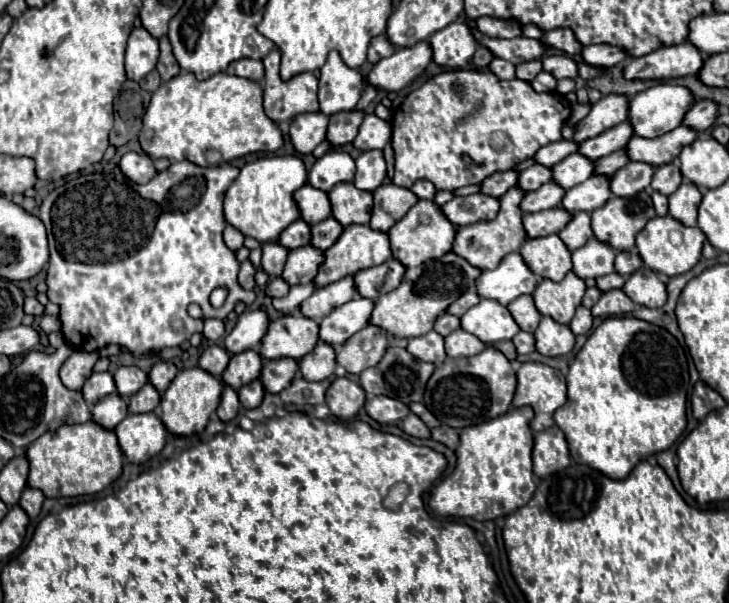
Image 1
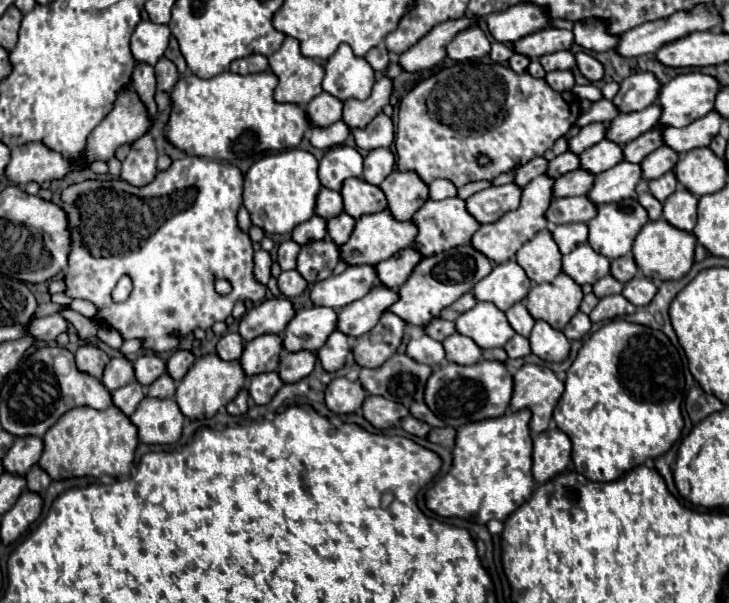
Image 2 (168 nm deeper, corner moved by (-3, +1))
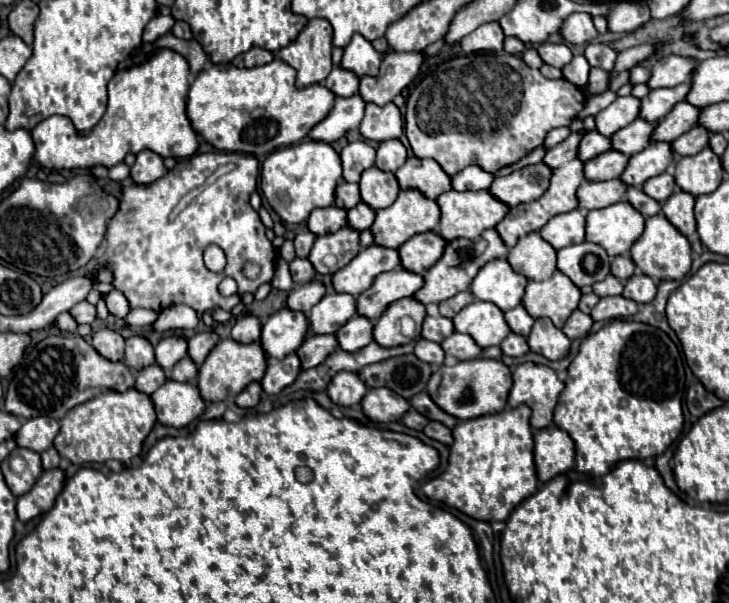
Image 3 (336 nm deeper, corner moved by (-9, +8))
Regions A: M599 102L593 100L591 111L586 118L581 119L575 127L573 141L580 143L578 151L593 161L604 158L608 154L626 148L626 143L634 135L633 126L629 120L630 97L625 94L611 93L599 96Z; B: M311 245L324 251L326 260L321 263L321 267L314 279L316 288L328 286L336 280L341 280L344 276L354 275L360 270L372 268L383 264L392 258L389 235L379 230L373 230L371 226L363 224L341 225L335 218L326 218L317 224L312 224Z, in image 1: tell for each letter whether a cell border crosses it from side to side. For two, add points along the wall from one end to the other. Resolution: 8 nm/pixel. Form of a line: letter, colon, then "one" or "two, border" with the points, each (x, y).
A: two, border (628, 119), (624, 119), (596, 135), (579, 142)
B: two, border (343, 227), (338, 238), (323, 250)

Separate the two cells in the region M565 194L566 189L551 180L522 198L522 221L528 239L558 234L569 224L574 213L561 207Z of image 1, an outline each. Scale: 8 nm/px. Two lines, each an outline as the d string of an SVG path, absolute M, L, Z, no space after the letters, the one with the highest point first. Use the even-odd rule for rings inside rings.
M551 180L551 182L539 187L538 190L527 192L525 198L522 198L521 201L522 213L539 212L554 206L561 206L565 194L566 189Z
M554 206L548 210L539 212L524 213L522 219L528 239L549 236L549 234L558 234L570 220L574 213L562 209L561 206Z

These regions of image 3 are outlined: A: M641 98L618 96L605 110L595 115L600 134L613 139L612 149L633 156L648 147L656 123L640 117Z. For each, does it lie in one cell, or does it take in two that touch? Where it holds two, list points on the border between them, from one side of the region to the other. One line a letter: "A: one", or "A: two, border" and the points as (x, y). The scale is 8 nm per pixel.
A: two, border (639, 117), (636, 117), (611, 137)

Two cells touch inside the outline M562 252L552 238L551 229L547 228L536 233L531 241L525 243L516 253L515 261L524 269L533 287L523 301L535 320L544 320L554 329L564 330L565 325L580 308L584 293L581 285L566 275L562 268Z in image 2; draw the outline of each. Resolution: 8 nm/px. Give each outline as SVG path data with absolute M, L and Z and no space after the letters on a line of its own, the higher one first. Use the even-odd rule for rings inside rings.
M551 229L536 233L516 253L515 261L533 284L550 283L563 272L562 252L552 238Z
M562 272L550 283L533 284L523 303L535 320L544 320L554 329L564 330L565 325L568 325L570 319L579 310L583 295L581 285Z

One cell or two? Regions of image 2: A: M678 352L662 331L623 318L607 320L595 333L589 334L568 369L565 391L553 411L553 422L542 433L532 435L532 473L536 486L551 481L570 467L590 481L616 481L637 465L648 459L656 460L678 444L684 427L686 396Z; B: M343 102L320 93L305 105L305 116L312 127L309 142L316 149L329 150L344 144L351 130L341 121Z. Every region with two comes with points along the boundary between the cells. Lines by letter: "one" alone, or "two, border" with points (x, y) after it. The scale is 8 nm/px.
A: two, border (554, 421), (571, 443), (570, 463), (572, 466)
B: two, border (340, 120), (336, 120), (323, 128), (312, 128)

